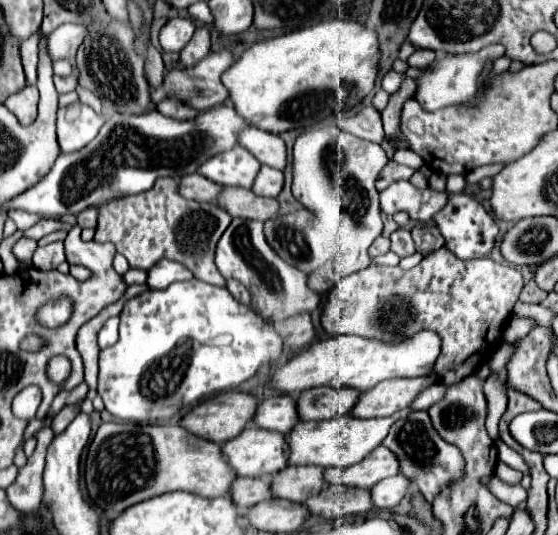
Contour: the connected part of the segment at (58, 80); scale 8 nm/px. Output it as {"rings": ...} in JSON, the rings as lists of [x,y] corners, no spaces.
{"rings":[[[71,74],[71,76],[53,76],[53,82],[55,82],[55,88],[57,88],[57,92],[59,94],[65,94],[65,92],[71,92],[71,90],[75,90],[77,88],[77,78],[75,78],[75,74]]]}

